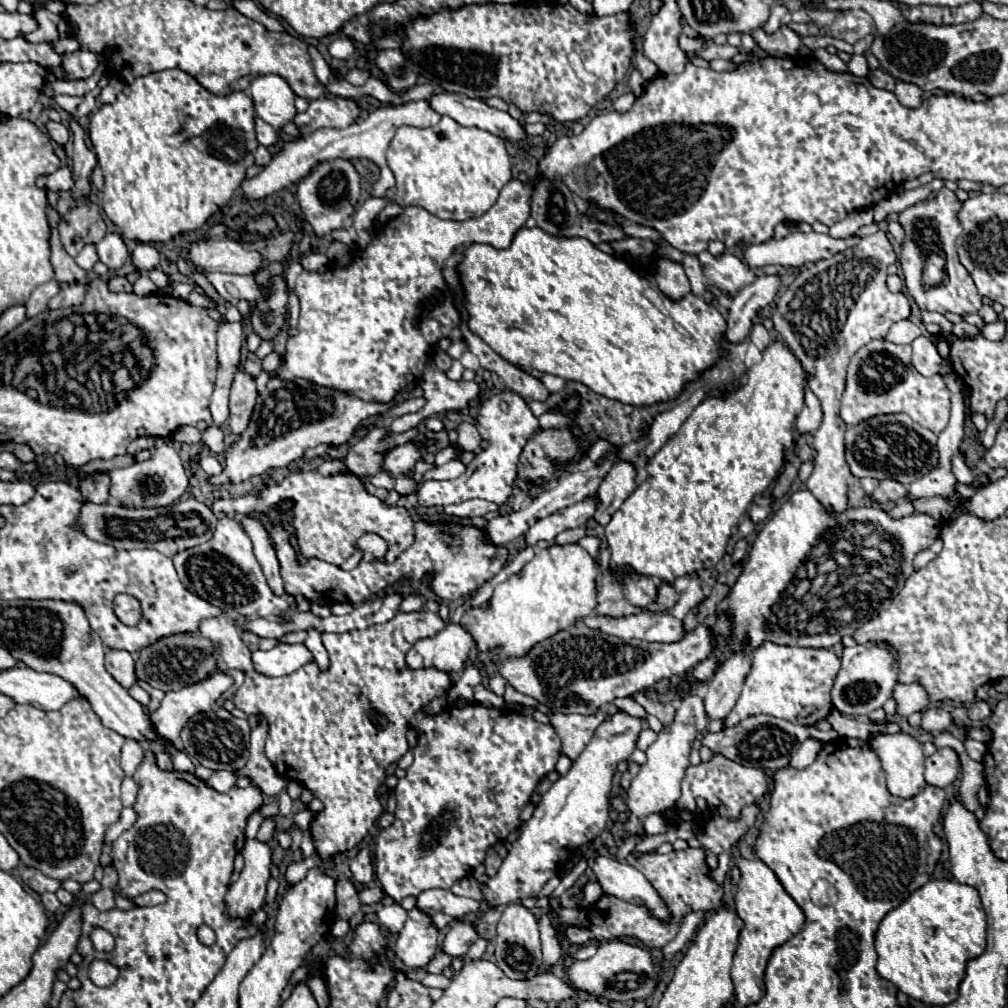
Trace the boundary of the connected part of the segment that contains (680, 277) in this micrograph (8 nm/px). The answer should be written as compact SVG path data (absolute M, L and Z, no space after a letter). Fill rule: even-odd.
M656 258L654 278L658 288L672 300L678 300L690 294L690 282L686 278L682 264L670 262L670 258Z

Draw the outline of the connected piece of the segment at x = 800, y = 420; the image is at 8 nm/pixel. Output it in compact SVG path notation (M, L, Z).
M806 390L804 394L804 408L796 418L796 428L800 434L804 432L814 432L822 422L822 408L812 390Z

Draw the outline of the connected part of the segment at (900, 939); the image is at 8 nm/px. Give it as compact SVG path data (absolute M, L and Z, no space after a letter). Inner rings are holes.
M930 880L922 888L910 894L906 902L890 910L876 932L876 970L882 978L892 982L906 996L920 1000L928 1006L948 1006L958 998L958 982L966 976L966 962L978 958L986 950L986 914L980 904L980 896L972 886L952 880Z

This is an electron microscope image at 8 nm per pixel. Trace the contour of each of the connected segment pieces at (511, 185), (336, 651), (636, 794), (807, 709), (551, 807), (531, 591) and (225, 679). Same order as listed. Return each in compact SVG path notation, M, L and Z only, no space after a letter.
M510 180L496 200L496 204L478 218L464 222L442 220L418 206L404 208L400 216L378 228L366 248L358 250L348 266L330 266L326 272L304 270L296 278L296 294L300 298L298 334L286 342L286 354L280 366L282 380L304 378L318 386L342 390L352 398L364 402L392 402L398 390L418 384L426 358L442 338L462 324L462 316L454 304L454 292L448 288L442 268L458 248L470 244L490 244L494 248L510 246L514 234L530 216L530 184Z
M222 612L218 618L206 618L200 626L200 634L218 642L224 664L228 668L238 668L246 674L244 684L234 694L234 706L244 714L264 714L268 718L268 740L266 740L266 758L274 762L280 776L290 778L306 786L314 798L322 800L324 810L318 812L310 824L314 848L318 856L326 862L336 854L354 850L382 816L384 808L378 800L378 788L386 780L386 766L398 762L406 750L406 730L410 718L434 698L446 696L450 688L450 678L446 672L428 668L428 670L410 670L404 662L406 652L420 638L430 638L446 628L444 620L434 612L400 612L384 624L370 626L366 630L352 630L344 634L322 634L322 642L330 656L328 670L322 670L316 662L308 662L290 676L268 678L252 668L250 650L240 640L240 632L234 626L234 618Z
M694 694L682 698L682 702L676 710L674 724L670 728L664 728L658 734L658 740L646 750L648 762L644 766L640 766L638 776L632 780L632 784L626 792L628 794L628 814L630 816L626 820L616 820L610 826L610 832L612 832L614 840L620 842L620 840L626 840L630 836L642 836L644 838L646 836L644 820L650 814L662 814L664 810L668 810L676 804L676 800L680 798L680 784L682 784L684 772L690 766L688 756L690 756L692 742L698 736L698 726L700 726L700 730L704 730L706 724L708 724L708 718L706 718L706 712L704 712L702 698L694 696Z
M764 642L752 654L752 668L746 676L742 694L724 720L724 726L736 726L742 718L754 714L770 714L792 724L812 726L818 720L824 720L830 710L830 690L834 686L834 678L840 670L840 658L832 650L812 650L812 648L792 648L778 646L772 642Z
M616 712L610 720L604 720L598 726L592 742L574 760L568 774L560 776L552 784L552 788L538 802L532 818L522 824L520 836L510 844L510 852L502 860L496 876L480 884L484 902L490 908L506 906L524 898L536 898L542 886L570 860L574 848L578 850L582 844L592 842L606 828L616 766L634 752L640 730L642 720L632 718L626 712Z
M556 544L538 550L520 572L494 588L486 606L464 612L460 626L472 634L476 642L476 664L488 668L506 658L522 658L522 654L528 654L538 642L592 616L596 606L596 576L596 560L578 544Z
M216 672L212 678L206 678L198 684L186 686L176 692L168 692L160 708L150 714L154 732L160 740L168 744L180 744L182 726L198 712L210 710L210 706L232 686L232 678Z

